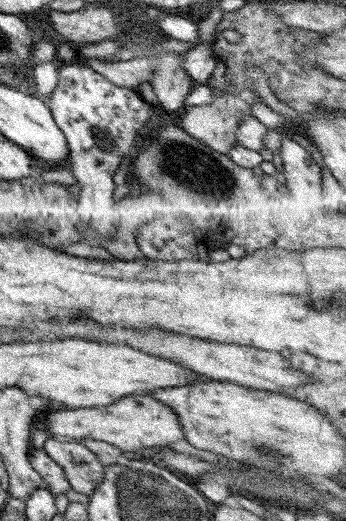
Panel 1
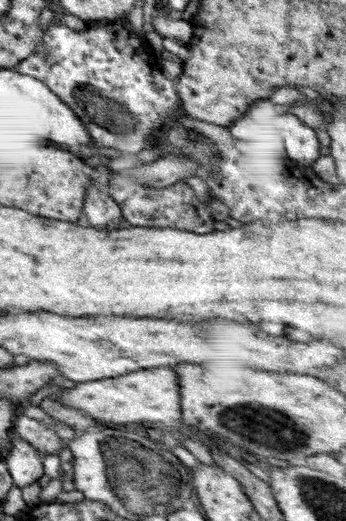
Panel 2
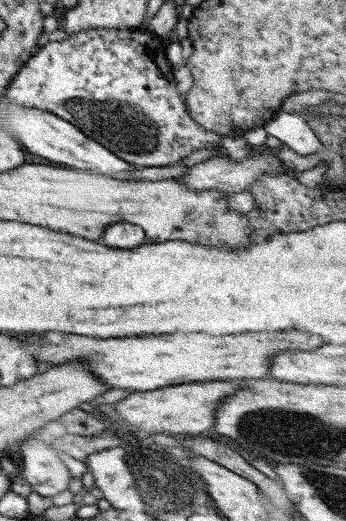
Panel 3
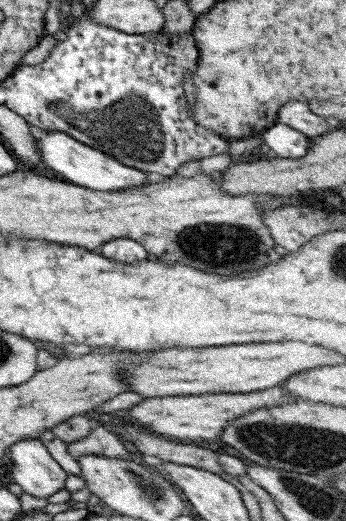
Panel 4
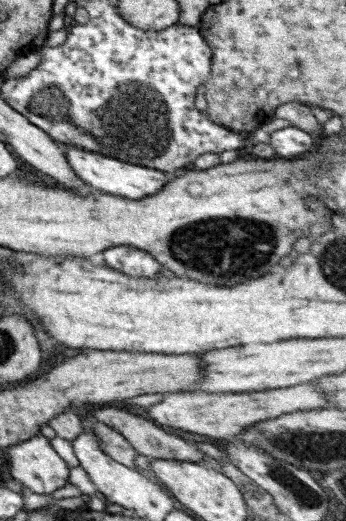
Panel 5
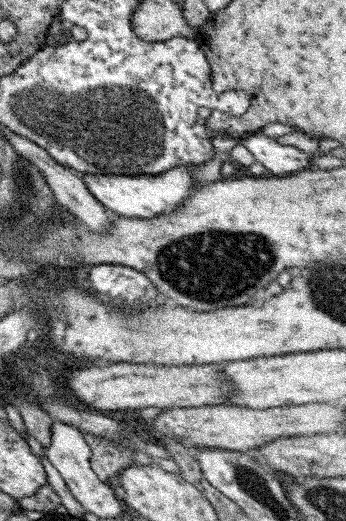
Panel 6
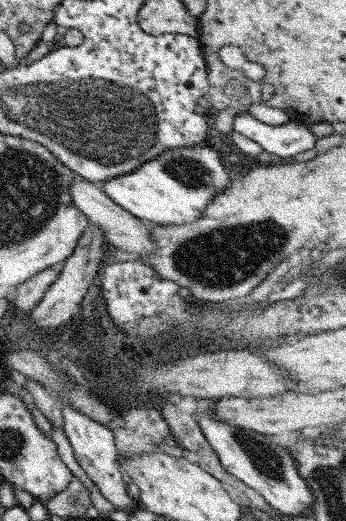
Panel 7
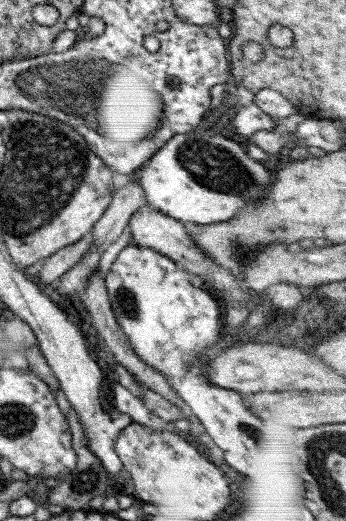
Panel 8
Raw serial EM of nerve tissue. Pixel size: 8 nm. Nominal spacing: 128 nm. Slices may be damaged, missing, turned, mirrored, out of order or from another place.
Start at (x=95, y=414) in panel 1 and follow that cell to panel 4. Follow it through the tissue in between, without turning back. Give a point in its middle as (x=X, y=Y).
(x=185, y=418)

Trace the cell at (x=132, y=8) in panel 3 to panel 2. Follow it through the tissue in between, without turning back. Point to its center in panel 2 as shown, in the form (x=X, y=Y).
(x=96, y=0)

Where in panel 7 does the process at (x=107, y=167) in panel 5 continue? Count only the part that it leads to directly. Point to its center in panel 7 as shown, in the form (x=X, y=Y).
(x=175, y=188)

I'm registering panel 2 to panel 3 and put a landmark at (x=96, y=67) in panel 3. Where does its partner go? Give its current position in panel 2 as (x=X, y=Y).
(x=93, y=52)

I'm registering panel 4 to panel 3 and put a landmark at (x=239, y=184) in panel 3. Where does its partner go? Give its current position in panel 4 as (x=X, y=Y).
(x=235, y=194)

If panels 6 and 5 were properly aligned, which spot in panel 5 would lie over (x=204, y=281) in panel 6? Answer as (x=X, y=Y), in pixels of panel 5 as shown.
(x=220, y=265)

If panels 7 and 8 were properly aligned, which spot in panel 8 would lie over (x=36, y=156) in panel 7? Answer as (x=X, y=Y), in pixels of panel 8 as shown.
(x=49, y=142)

